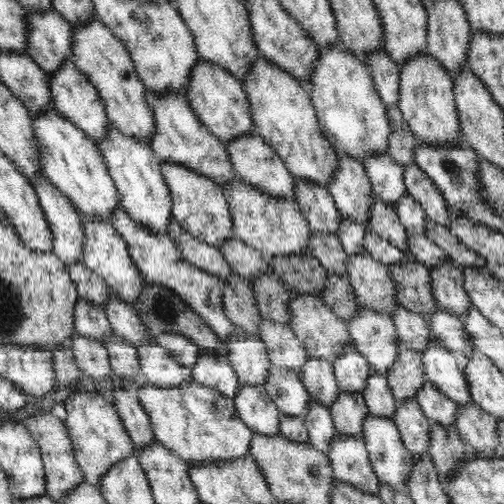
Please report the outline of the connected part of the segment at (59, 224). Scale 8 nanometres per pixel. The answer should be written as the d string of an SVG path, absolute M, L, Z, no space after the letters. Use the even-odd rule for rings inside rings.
M46 177L32 178L40 206L53 235L52 253L66 266L84 260L84 227L72 201L58 190Z

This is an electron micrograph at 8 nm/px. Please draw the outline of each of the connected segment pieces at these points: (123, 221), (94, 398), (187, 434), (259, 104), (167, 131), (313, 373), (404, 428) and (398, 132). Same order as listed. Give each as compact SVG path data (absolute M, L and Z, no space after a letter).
M118 208L108 220L113 224L118 235L126 242L130 257L141 271L146 285L164 286L172 290L221 339L228 340L234 334L237 326L226 317L222 297L225 284L220 281L218 276L206 273L187 262L172 238L169 238L168 235L160 235L159 232L153 232L148 227L136 222L126 212L126 209Z
M76 391L76 394L72 394L66 399L64 406L67 412L64 424L73 442L76 462L82 469L85 481L98 486L102 476L116 462L134 455L136 446L126 431L116 407L114 408L102 394Z
M194 380L175 388L159 388L146 382L144 386L138 388L136 394L150 417L150 425L154 429L156 440L161 442L174 456L180 457L187 463L198 466L200 462L222 462L222 460L242 458L250 452L253 430L248 428L248 425L240 418L233 398L201 386Z
M258 56L250 68L242 87L250 101L250 113L258 129L256 134L272 145L295 178L328 186L338 168L338 155L320 129L308 88L292 74L262 56Z
M146 92L148 105L154 109L156 134L150 142L154 154L163 162L175 162L198 174L212 179L216 184L226 184L234 180L232 161L225 143L214 136L208 127L196 117L184 94L155 94Z
M308 356L308 362L304 362L303 371L299 377L308 390L311 400L330 409L340 396L333 364L321 358Z
M410 398L396 406L392 420L400 431L404 446L413 452L413 456L429 454L431 423L416 399Z
M386 104L386 113L392 129L387 153L401 166L414 164L414 148L418 140L410 129L408 121L404 119L398 106Z

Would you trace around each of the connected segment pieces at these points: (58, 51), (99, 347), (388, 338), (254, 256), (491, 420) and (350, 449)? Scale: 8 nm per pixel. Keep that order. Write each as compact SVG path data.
M56 10L44 12L26 12L28 19L28 47L26 54L30 55L49 75L56 74L64 60L72 60L72 46L75 42L74 27Z
M74 334L72 338L68 338L65 348L70 348L74 353L75 364L84 375L96 381L115 377L108 349L96 338Z
M359 304L359 314L348 323L350 338L369 362L372 372L384 377L398 360L398 333L393 318Z
M236 237L225 241L223 246L218 248L231 267L231 271L252 283L268 270L273 271L266 258Z
M458 404L455 429L460 438L476 455L492 458L501 452L497 418L482 410L478 404Z
M337 433L328 450L328 459L335 478L370 494L378 494L380 479L370 460L362 436L344 436Z

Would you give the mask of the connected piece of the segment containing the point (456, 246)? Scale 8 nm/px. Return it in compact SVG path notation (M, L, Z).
M427 219L426 228L424 229L426 229L424 234L427 238L435 242L437 246L440 246L450 256L456 266L486 269L487 260L474 250L471 250L466 244L463 244L448 227Z

